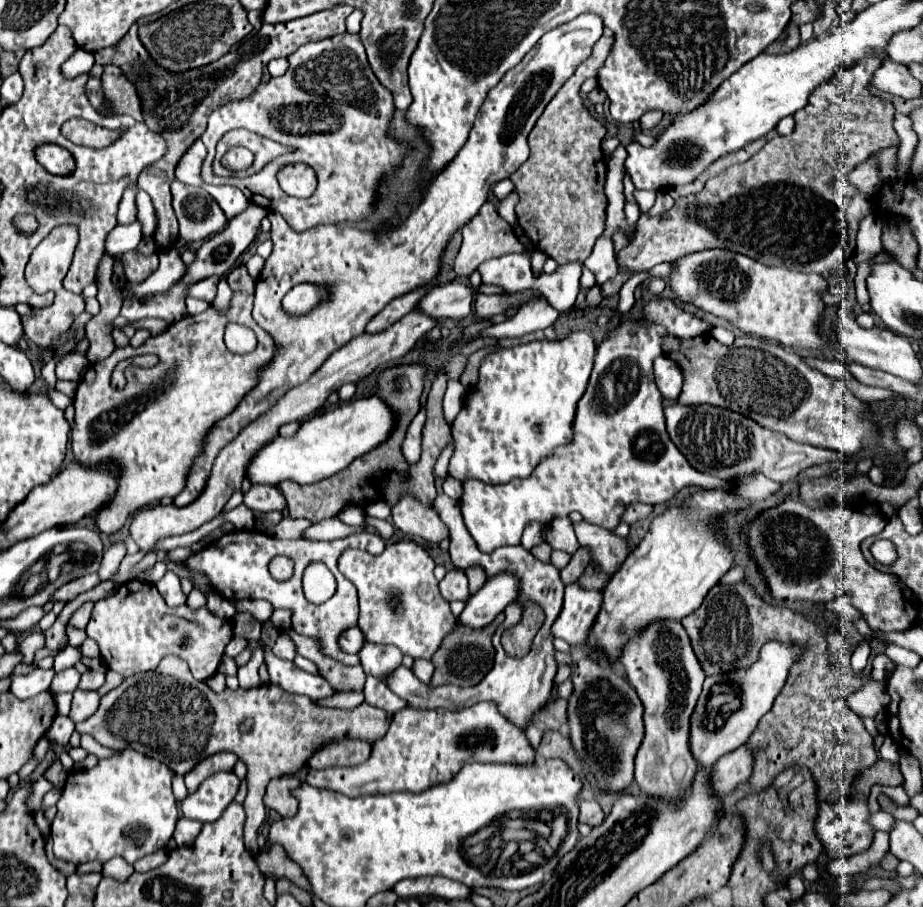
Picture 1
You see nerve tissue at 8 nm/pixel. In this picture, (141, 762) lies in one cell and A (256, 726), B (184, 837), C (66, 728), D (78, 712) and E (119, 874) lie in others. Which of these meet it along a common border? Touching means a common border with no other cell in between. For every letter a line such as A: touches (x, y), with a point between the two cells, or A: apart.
A: touches (150, 757)
B: touches (175, 825)
C: apart
D: apart
E: touches (121, 858)

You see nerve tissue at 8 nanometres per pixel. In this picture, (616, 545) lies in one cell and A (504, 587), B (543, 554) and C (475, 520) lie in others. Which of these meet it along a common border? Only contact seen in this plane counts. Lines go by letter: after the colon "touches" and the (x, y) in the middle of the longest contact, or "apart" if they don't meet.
A: apart
B: apart
C: touches (598, 525)

